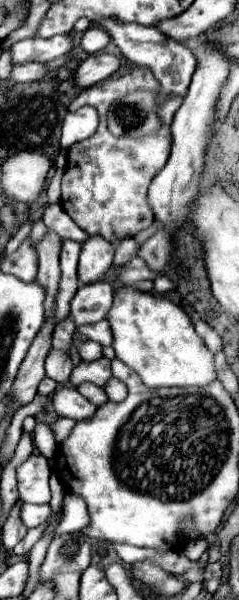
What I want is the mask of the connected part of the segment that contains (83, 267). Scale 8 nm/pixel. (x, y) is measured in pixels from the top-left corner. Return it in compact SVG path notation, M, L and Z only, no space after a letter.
M91 236L83 248L79 258L79 280L81 284L93 284L105 280L111 264L113 264L115 248L111 242L105 242L101 236Z

